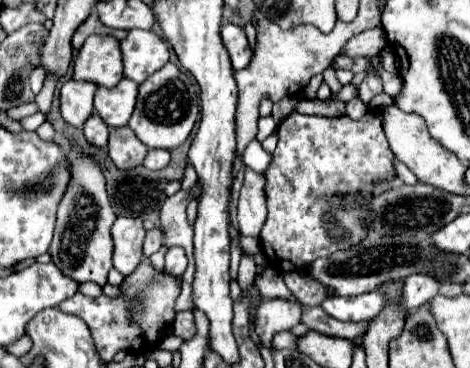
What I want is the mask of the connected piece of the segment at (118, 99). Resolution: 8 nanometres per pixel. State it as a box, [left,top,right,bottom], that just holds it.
[95,78,137,128]

